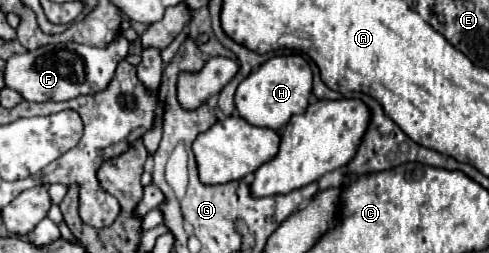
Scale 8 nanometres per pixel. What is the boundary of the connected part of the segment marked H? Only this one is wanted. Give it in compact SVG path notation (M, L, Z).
M299 54L289 56L273 56L265 64L259 66L257 72L249 74L235 92L235 108L241 118L245 118L253 126L263 126L271 130L281 130L293 114L305 112L309 106L313 74L307 60Z

